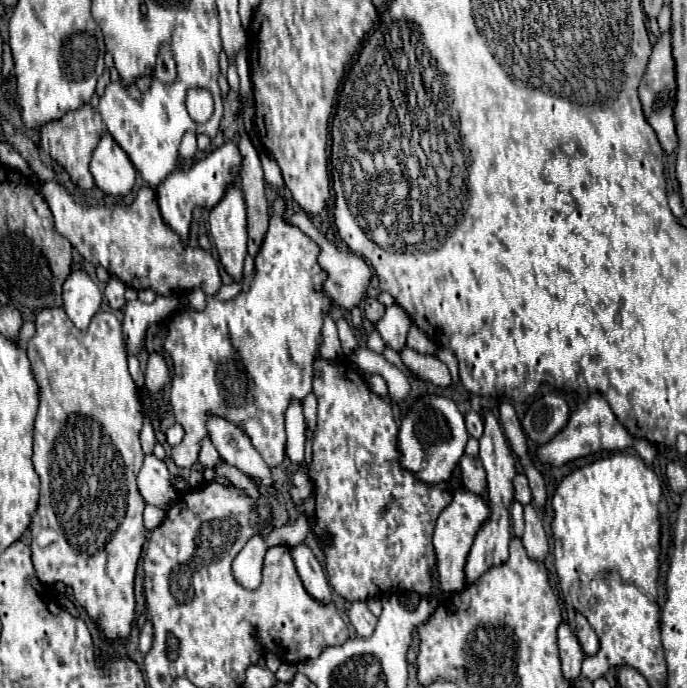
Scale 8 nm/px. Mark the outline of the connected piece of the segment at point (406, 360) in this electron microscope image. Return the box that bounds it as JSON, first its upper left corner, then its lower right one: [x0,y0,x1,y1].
[401,348,451,388]

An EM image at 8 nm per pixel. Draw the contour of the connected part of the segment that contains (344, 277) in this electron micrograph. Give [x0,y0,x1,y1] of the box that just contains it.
[289,210,371,310]

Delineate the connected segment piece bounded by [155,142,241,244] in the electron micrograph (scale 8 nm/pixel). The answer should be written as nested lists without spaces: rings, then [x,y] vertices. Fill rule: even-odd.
[[[227,142],[221,150],[211,152],[205,160],[197,162],[191,170],[175,170],[171,172],[159,186],[157,186],[157,202],[161,208],[161,216],[165,224],[181,236],[181,242],[189,242],[189,226],[191,226],[191,216],[195,206],[203,208],[213,208],[221,196],[225,194],[227,186],[239,178],[239,166],[241,166],[241,152],[233,142]],[[223,152],[223,158],[221,158]]]

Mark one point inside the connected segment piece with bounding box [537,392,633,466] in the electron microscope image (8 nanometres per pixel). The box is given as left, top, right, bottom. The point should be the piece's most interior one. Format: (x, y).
(592, 427)

